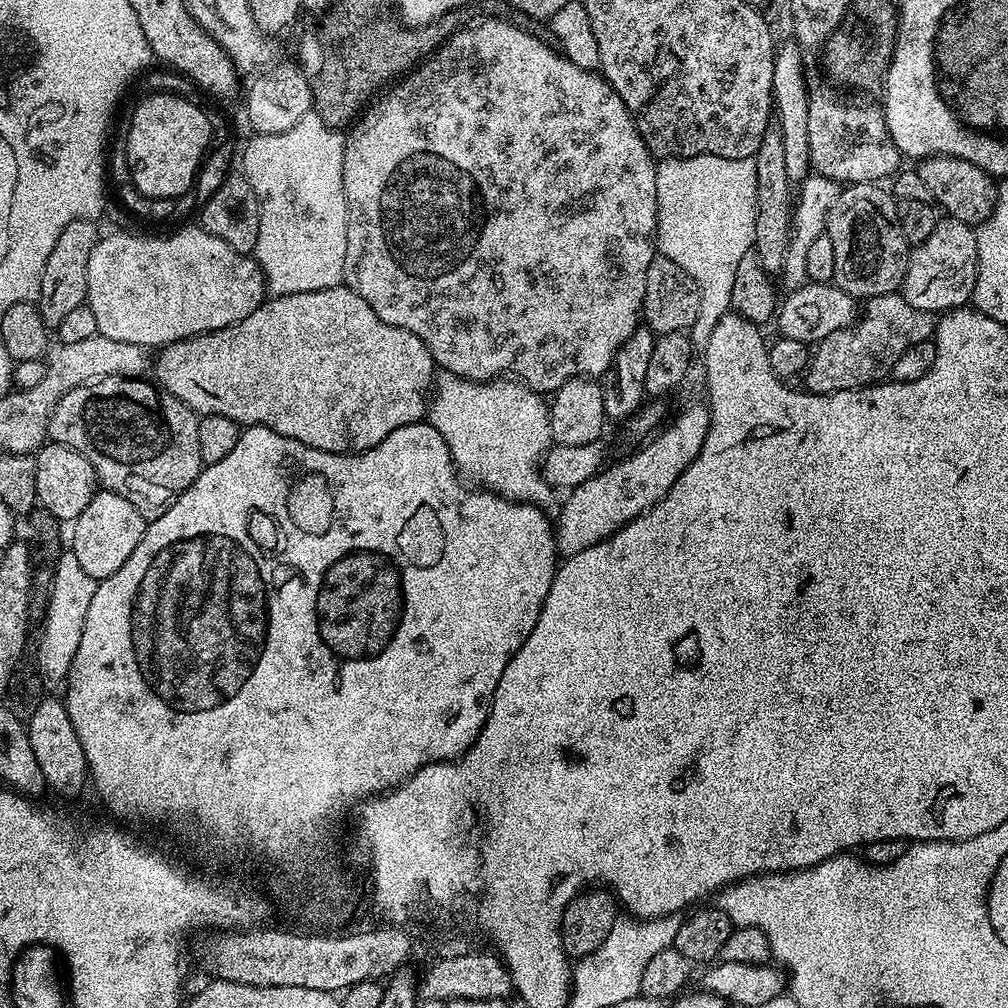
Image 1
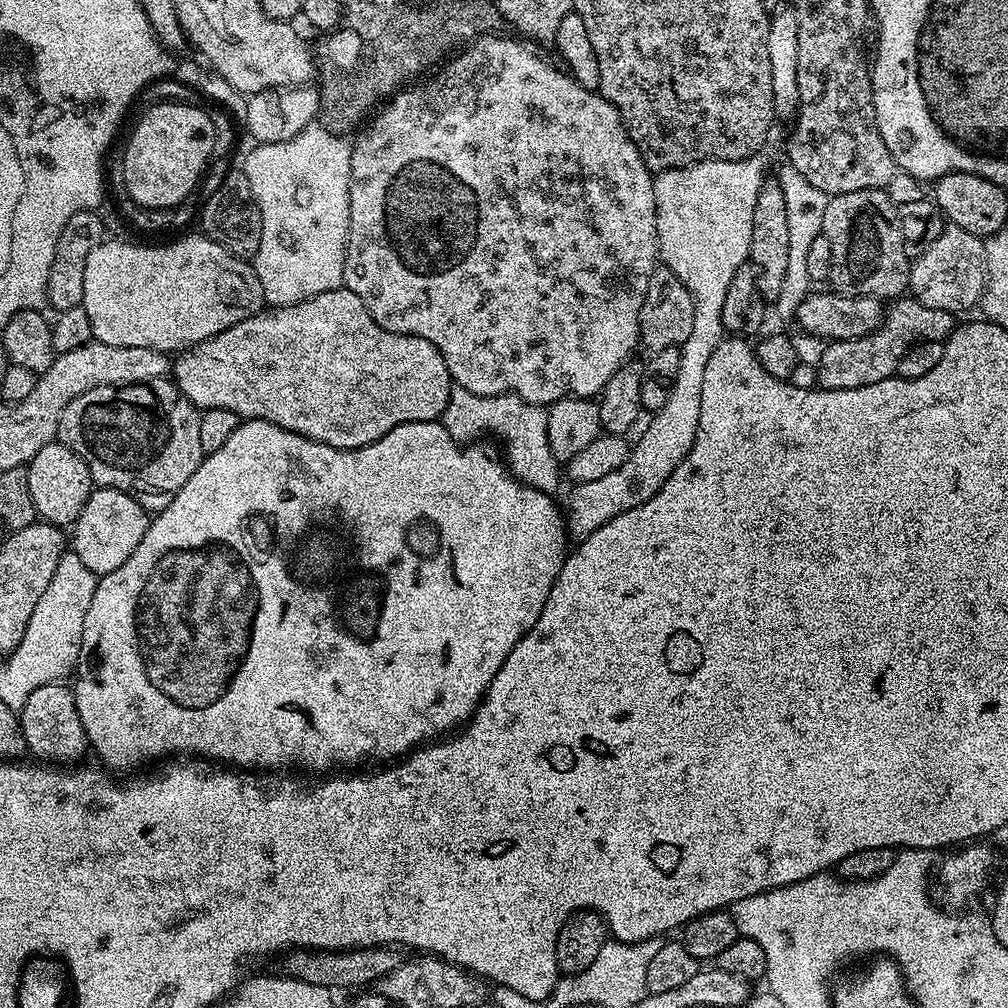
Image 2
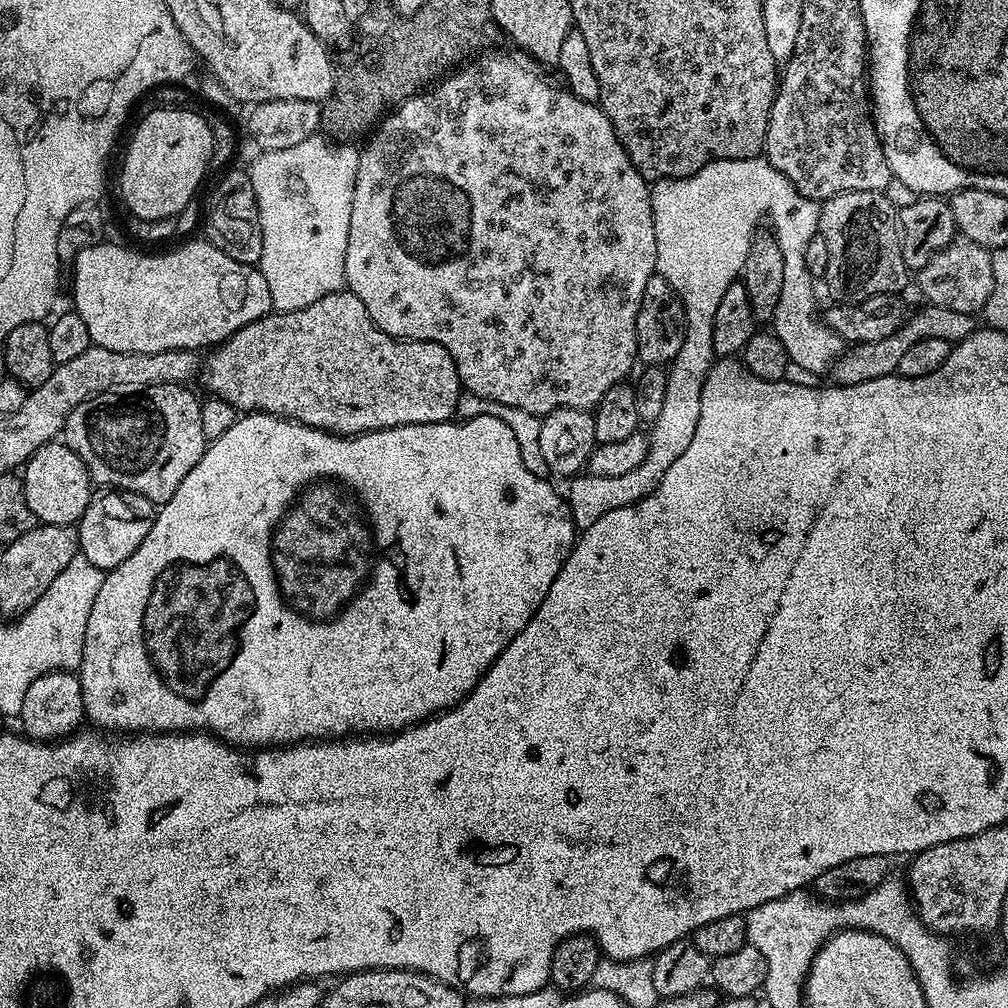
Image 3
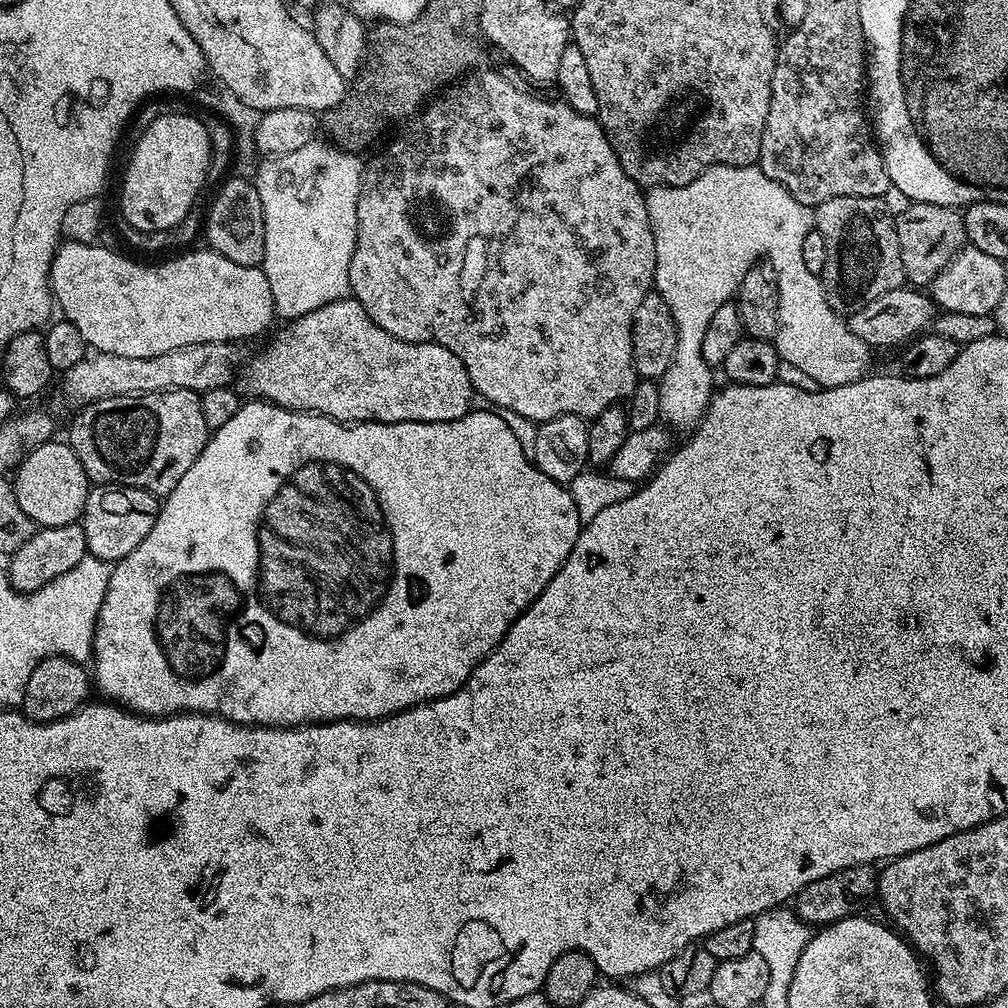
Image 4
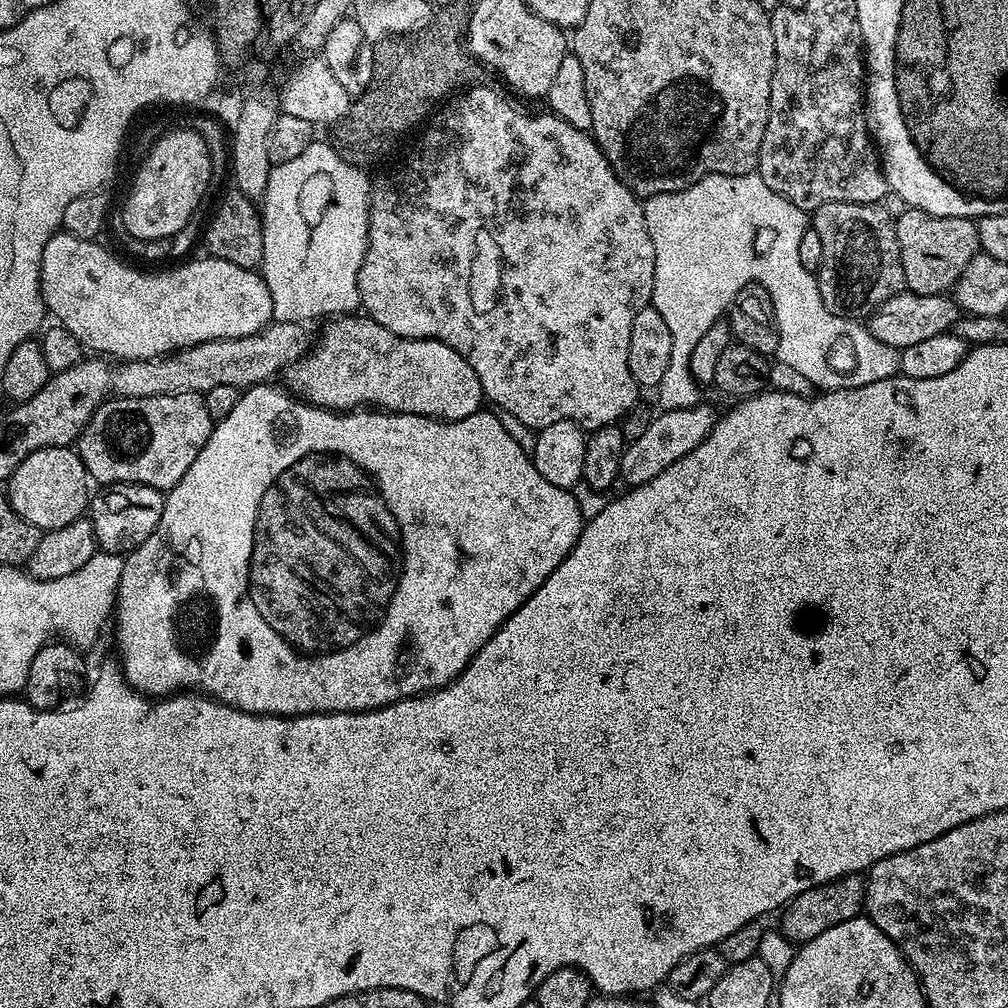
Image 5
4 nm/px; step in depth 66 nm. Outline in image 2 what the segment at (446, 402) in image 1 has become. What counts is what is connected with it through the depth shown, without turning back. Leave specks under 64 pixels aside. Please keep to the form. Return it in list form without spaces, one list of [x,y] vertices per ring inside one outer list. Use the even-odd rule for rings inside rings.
[[[453,387],[442,423],[457,442],[472,442],[483,437],[480,436],[483,432],[493,432],[504,443],[508,471],[520,483],[549,494],[559,490],[562,464],[550,450],[548,413],[541,405],[526,402],[521,396],[479,396],[465,388]]]

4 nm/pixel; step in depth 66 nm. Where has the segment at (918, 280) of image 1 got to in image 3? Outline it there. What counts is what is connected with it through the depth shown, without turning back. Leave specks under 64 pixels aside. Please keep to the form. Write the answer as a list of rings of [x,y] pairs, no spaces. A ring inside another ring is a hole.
[[[957,238],[934,256],[925,268],[919,269],[920,292],[929,305],[979,313],[990,298],[994,277],[992,276],[992,252],[974,242]]]

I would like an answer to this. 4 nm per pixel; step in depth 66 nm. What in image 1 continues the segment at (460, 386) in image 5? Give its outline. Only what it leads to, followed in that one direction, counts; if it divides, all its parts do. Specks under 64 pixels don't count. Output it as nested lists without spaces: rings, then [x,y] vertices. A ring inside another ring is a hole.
[[[346,286],[314,290],[306,294],[272,296],[265,299],[264,303],[258,306],[258,310],[254,310],[254,314],[242,318],[242,322],[219,328],[213,332],[204,332],[200,336],[192,336],[189,340],[179,340],[173,344],[164,345],[155,353],[154,372],[155,368],[155,383],[163,391],[182,401],[190,411],[200,416],[220,414],[241,426],[261,424],[286,438],[294,438],[311,448],[345,454],[370,450],[374,446],[378,446],[378,442],[382,442],[382,438],[386,438],[386,434],[390,434],[402,426],[421,423],[425,419],[430,403],[430,393],[433,391],[434,381],[438,375],[436,362],[432,359],[426,342],[422,342],[422,338],[418,338],[418,334],[410,334],[410,330],[402,330],[382,322],[382,318],[378,318],[378,314],[374,314],[374,310],[370,310],[370,306],[366,306],[366,302],[362,302],[362,298],[358,298],[358,294],[354,294],[354,290],[350,290]]]

